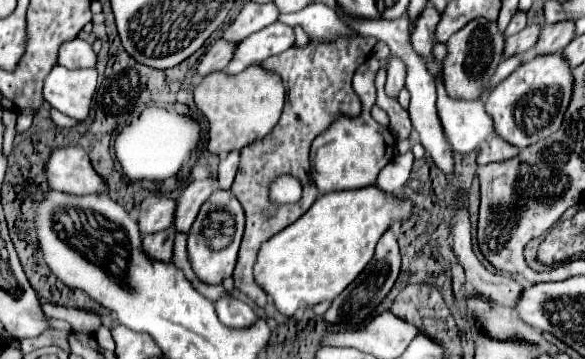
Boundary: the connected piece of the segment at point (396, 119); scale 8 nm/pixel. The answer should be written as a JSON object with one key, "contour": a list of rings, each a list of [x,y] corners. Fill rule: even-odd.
{"contour":[[[382,66],[378,71],[378,77],[376,77],[376,89],[378,89],[378,99],[376,99],[376,105],[382,107],[388,117],[390,117],[390,131],[392,135],[402,141],[402,139],[408,139],[410,133],[412,133],[412,121],[408,117],[408,113],[398,105],[398,101],[394,99],[388,99],[385,93],[385,82],[386,82],[386,70]]]}

